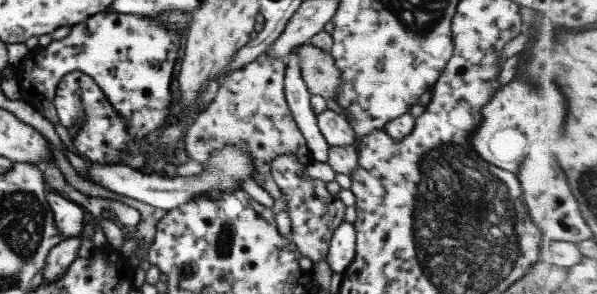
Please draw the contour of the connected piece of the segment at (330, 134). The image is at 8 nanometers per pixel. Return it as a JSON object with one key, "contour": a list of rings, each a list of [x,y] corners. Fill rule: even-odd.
{"contour":[[[330,109],[316,115],[316,123],[320,133],[329,146],[349,146],[355,142],[355,131],[349,121]]]}

